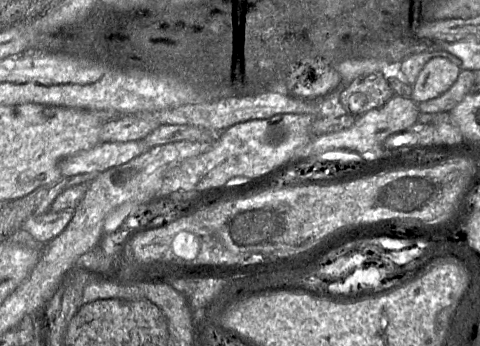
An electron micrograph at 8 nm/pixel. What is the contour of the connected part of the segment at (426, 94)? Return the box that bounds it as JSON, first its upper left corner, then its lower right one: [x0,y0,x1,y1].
[410,58,460,104]

